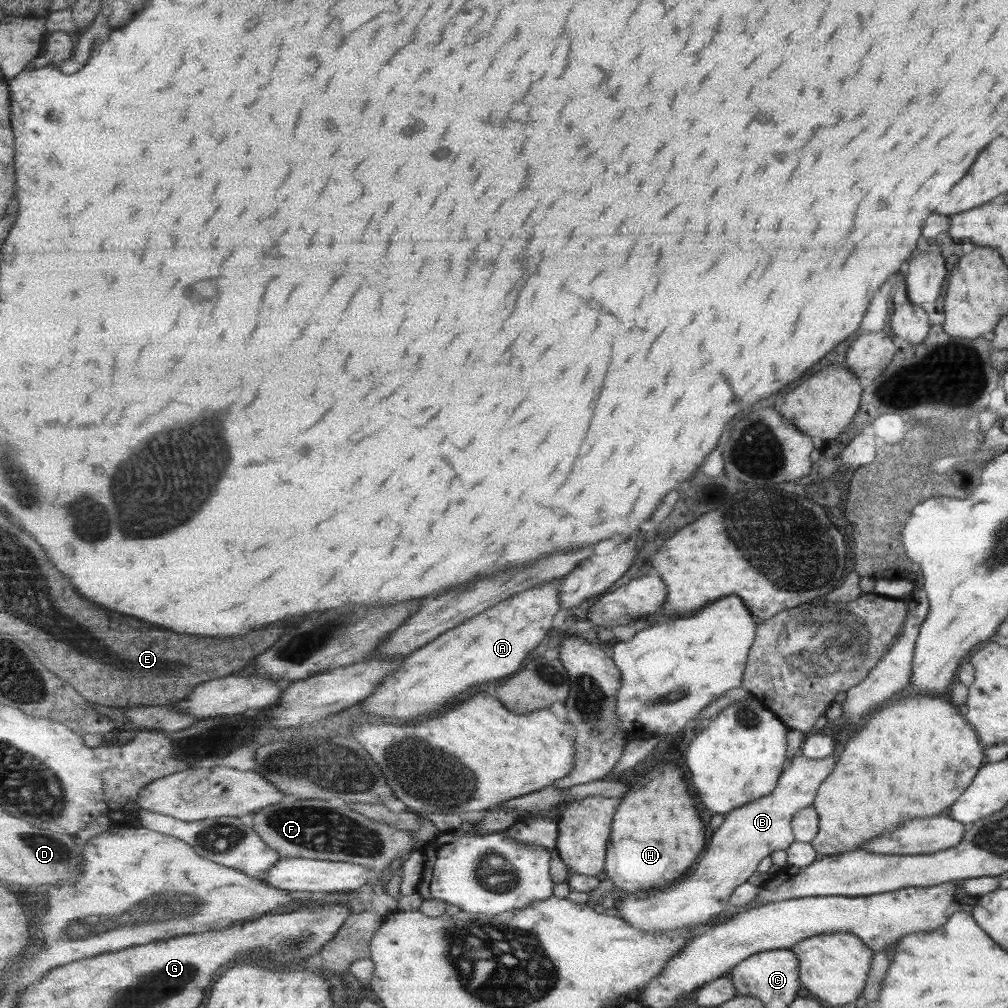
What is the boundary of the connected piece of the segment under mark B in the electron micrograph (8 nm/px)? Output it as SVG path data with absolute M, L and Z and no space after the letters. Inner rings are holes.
M796 753L789 766L785 768L777 779L777 785L767 796L757 798L748 802L748 805L741 806L740 809L734 809L729 814L725 814L725 820L713 831L708 849L700 853L700 858L696 866L691 870L689 878L679 880L665 889L655 889L648 892L648 895L638 896L635 894L625 894L621 896L619 914L622 919L630 922L633 926L644 931L652 933L668 933L675 929L694 929L695 925L705 925L707 921L717 918L719 914L730 910L728 900L733 889L745 883L757 868L757 864L765 856L769 856L775 850L785 850L793 841L791 830L791 817L801 808L812 807L812 802L821 782L831 773L837 761L837 754L821 758L821 760L807 760L805 756Z

